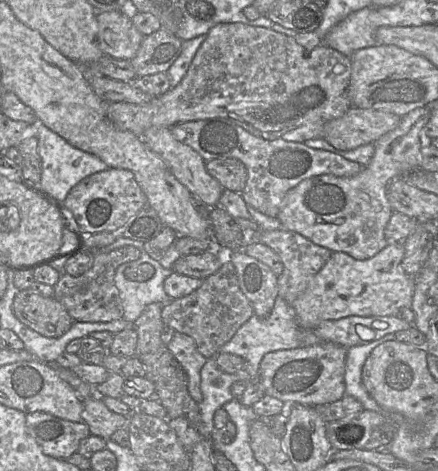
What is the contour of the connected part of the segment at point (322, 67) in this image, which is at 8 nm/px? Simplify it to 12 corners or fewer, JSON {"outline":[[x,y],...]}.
{"outline":[[214,24],[119,129],[215,117],[305,142],[352,107],[349,56]]}

